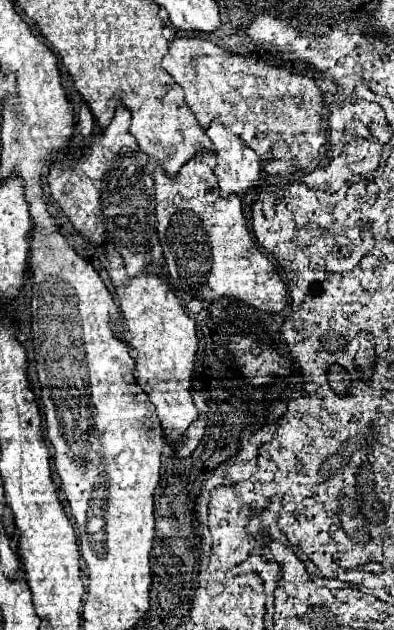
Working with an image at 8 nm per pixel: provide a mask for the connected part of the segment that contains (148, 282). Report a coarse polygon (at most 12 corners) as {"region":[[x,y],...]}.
{"region":[[105,246],[115,324],[165,436],[197,418],[195,322],[157,274]]}

